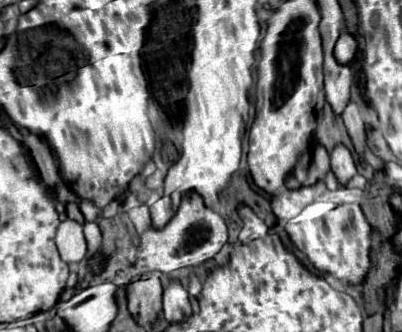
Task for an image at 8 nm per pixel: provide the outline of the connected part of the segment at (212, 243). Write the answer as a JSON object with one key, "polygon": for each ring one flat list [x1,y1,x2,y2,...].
{"polygon":[[187,194,181,200,181,206,173,220,163,230,149,228,139,242,137,248,137,262,135,268,139,272,157,270,163,274,169,274,173,270,185,268,185,266,199,266,213,258,223,244,227,242,227,226,219,214,215,214,211,208,207,208,197,194]]}

